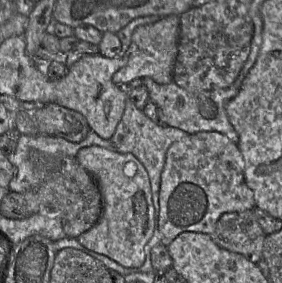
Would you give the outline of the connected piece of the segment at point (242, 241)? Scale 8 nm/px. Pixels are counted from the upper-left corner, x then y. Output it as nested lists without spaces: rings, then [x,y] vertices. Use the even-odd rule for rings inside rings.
[[[253,210],[224,213],[210,234],[219,247],[239,253],[256,264],[262,259],[265,236]]]

